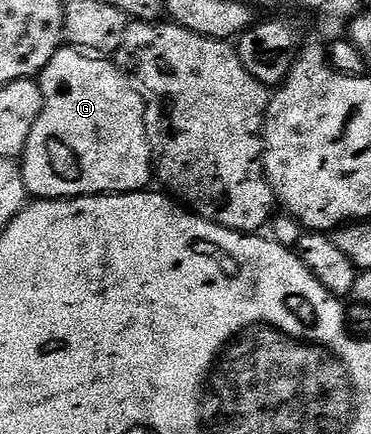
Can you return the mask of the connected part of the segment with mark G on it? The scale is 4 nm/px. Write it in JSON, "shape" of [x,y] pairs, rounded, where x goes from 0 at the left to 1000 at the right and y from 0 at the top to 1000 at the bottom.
{"shape":[[[164,111],[140,131],[129,154],[105,171],[102,187],[119,214],[119,247],[81,304],[81,323],[59,357],[65,422],[89,459],[235,456],[240,447],[375,447],[396,431],[388,426],[399,417],[412,417],[415,346],[410,355],[410,336],[399,329],[399,300],[388,293],[388,235],[377,228],[380,210],[361,196],[358,182],[313,150],[310,141],[280,129],[229,129],[202,111]]]}

